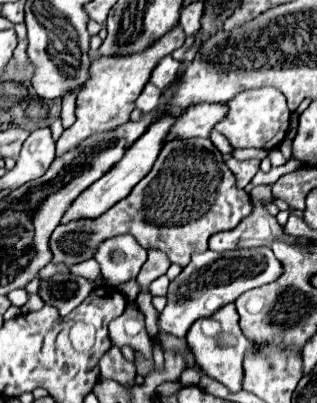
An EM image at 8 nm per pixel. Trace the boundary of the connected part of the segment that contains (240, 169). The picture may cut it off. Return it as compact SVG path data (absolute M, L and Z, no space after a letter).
M228 158L228 160L226 160L226 166L234 172L236 182L238 182L238 188L244 188L244 186L254 178L254 174L259 171L260 160L252 158L240 162L240 160L236 158Z

